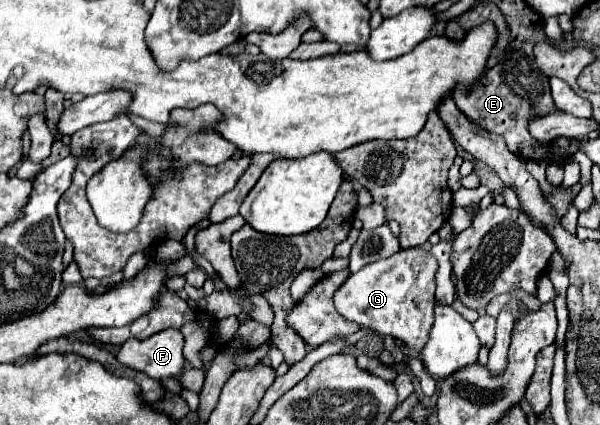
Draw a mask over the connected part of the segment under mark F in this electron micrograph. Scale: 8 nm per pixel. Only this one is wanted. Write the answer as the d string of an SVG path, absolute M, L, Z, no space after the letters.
M169 328L145 340L129 338L125 344L121 344L117 360L123 366L145 372L155 380L177 378L185 368L183 334L175 328Z

